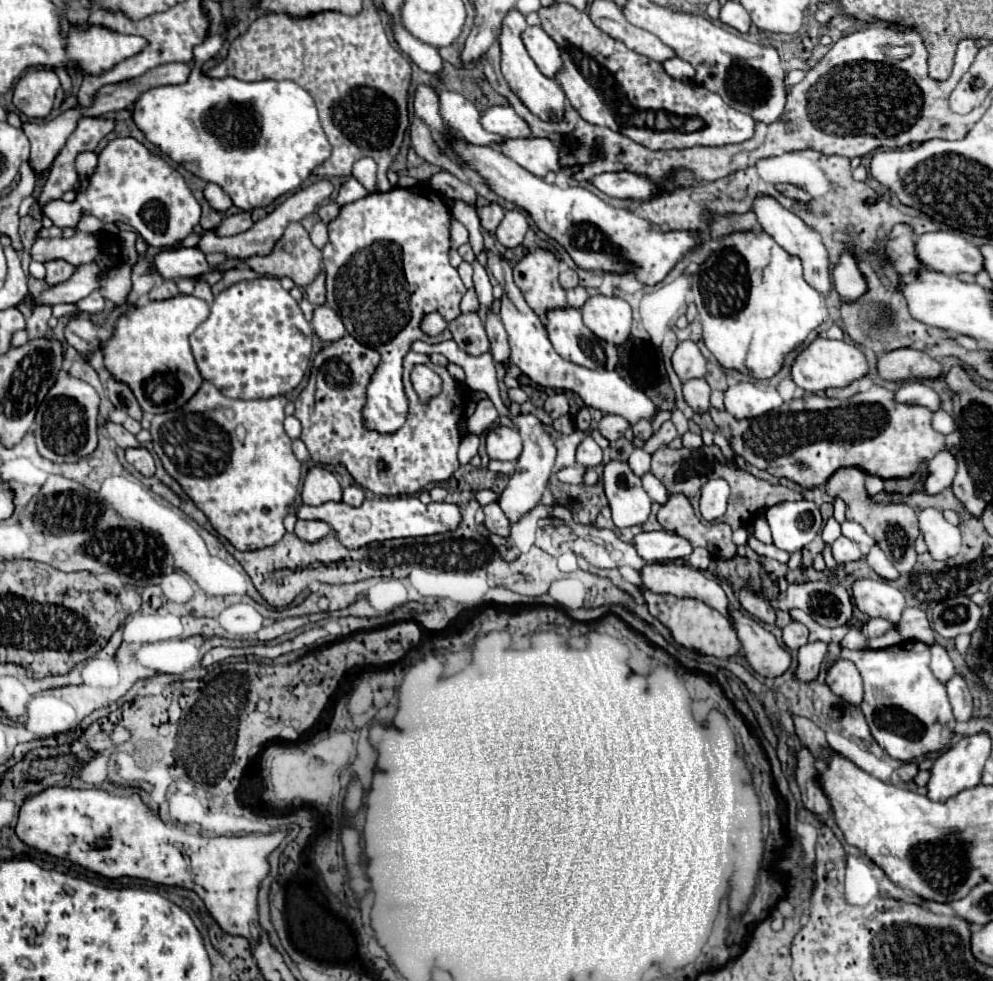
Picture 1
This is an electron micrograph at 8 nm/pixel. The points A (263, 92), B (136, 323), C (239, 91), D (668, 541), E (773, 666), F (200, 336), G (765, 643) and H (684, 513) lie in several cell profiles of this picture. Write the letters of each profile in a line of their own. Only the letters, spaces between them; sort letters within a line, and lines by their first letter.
A C
B
D
E G
F
H

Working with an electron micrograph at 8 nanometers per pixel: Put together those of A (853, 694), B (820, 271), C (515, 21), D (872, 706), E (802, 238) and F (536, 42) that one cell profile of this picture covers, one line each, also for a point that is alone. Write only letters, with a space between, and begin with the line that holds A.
A
B E
C
D
F

